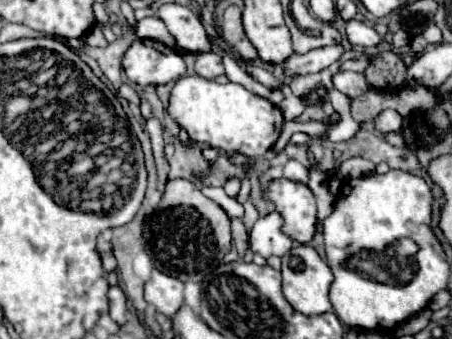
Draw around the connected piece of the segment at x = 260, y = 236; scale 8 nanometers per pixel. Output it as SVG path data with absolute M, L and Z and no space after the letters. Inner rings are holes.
M271 211L269 215L261 217L249 235L251 249L263 255L265 259L271 255L279 255L279 257L285 255L293 247L293 239L281 233L283 223L285 221L281 221L281 213L277 211Z

